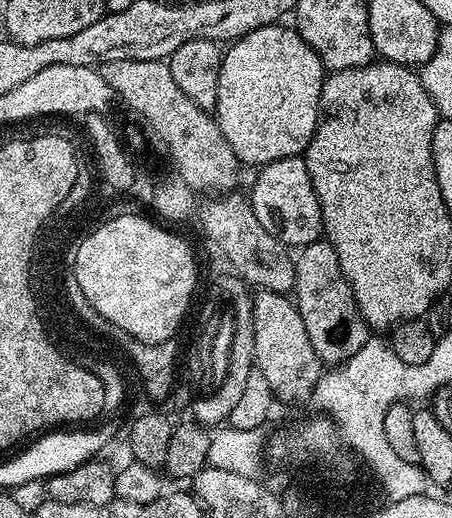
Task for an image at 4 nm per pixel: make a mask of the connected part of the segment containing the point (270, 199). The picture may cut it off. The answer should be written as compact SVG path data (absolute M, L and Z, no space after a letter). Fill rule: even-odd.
M289 156L261 165L255 184L249 189L248 199L260 226L287 249L297 250L323 239L320 202L302 156Z

